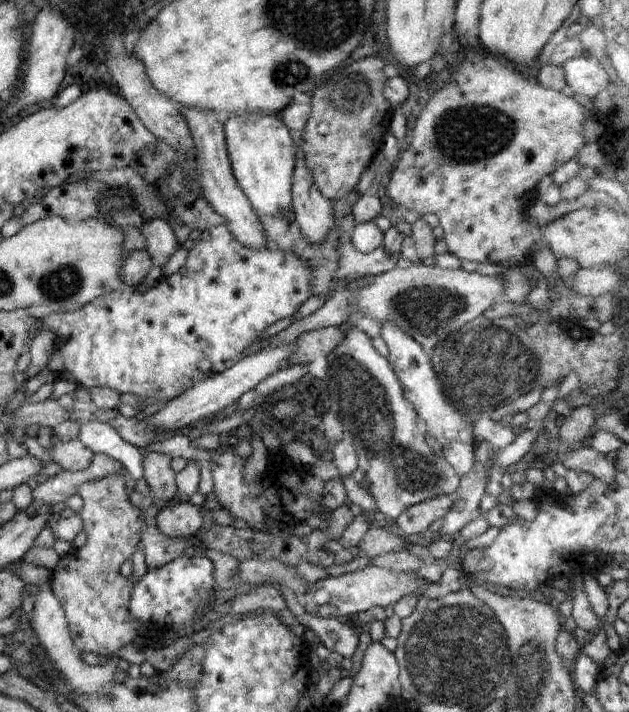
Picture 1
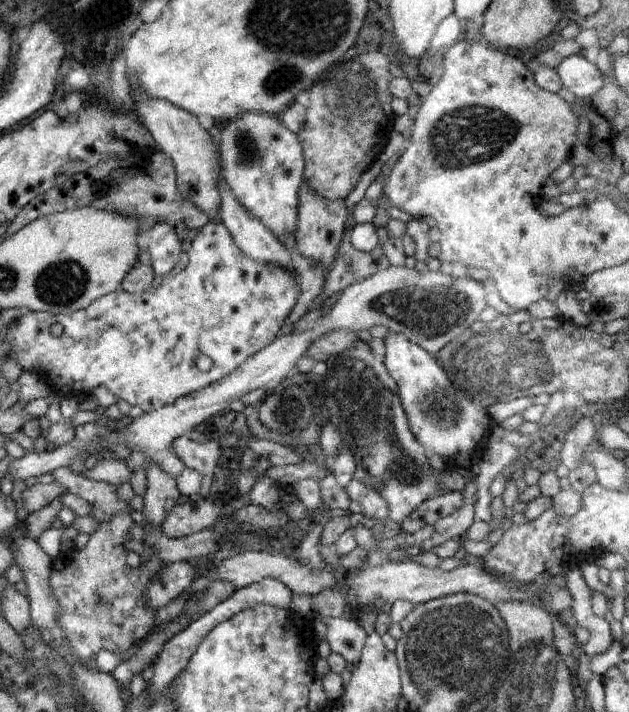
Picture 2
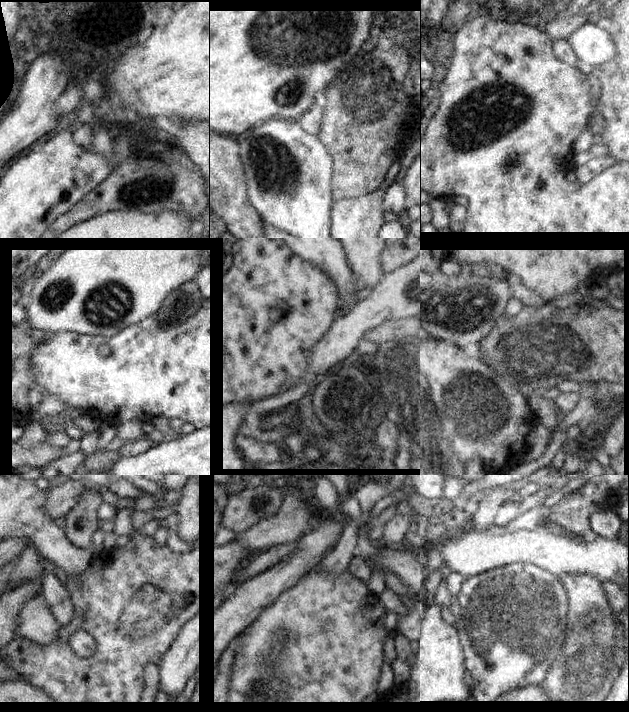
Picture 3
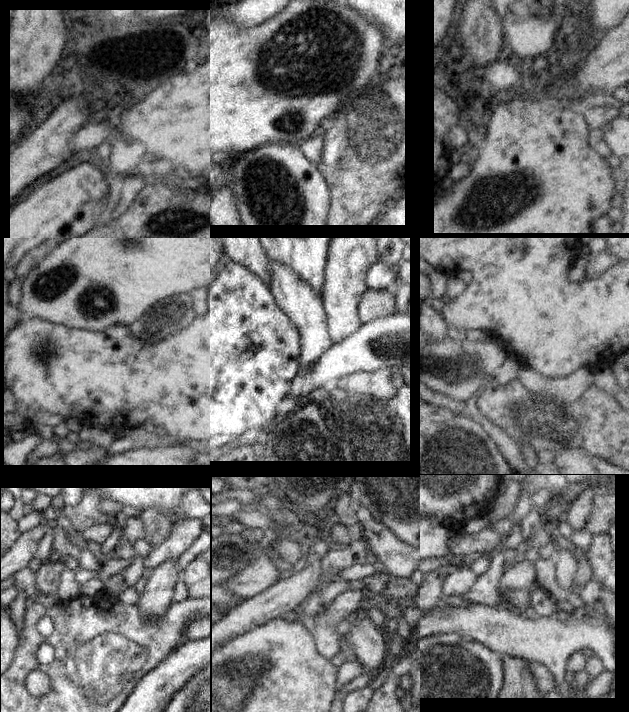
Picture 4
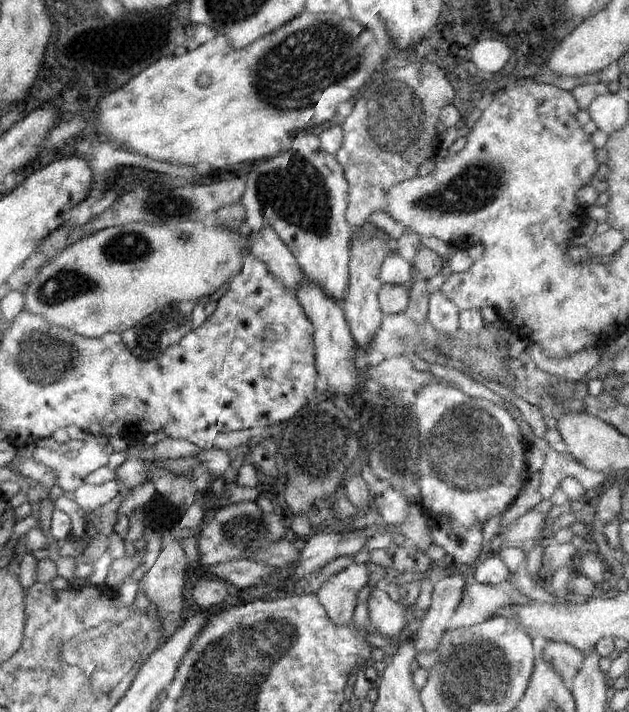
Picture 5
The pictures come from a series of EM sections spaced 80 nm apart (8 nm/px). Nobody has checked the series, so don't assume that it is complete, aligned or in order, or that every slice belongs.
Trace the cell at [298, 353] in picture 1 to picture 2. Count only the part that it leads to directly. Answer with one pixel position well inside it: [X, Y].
[336, 342]

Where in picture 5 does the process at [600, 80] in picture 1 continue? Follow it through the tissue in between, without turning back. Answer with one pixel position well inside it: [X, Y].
[609, 112]

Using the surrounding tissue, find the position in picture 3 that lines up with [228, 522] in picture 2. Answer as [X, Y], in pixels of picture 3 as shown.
[282, 509]

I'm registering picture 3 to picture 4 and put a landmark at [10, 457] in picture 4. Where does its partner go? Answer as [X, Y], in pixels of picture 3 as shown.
[44, 469]

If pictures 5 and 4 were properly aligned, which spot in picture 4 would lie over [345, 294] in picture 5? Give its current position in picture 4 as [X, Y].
[327, 305]

